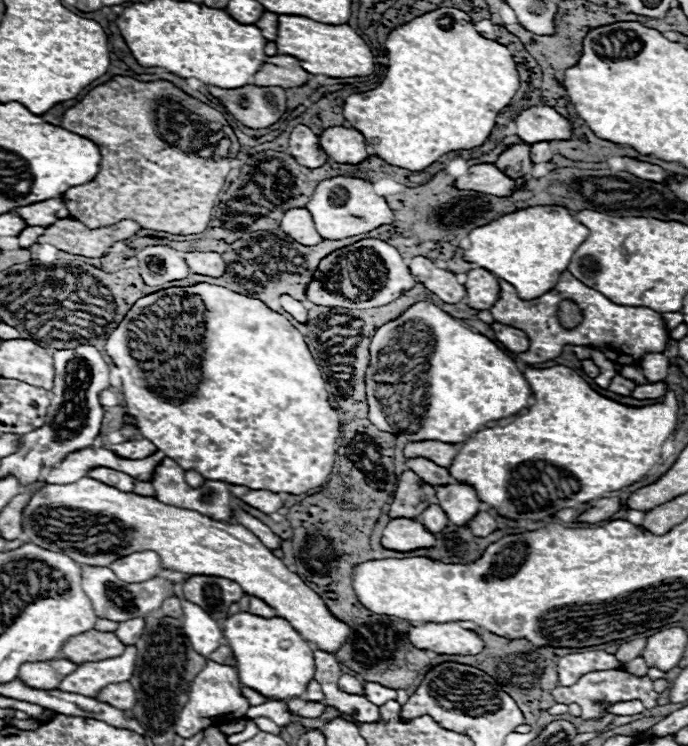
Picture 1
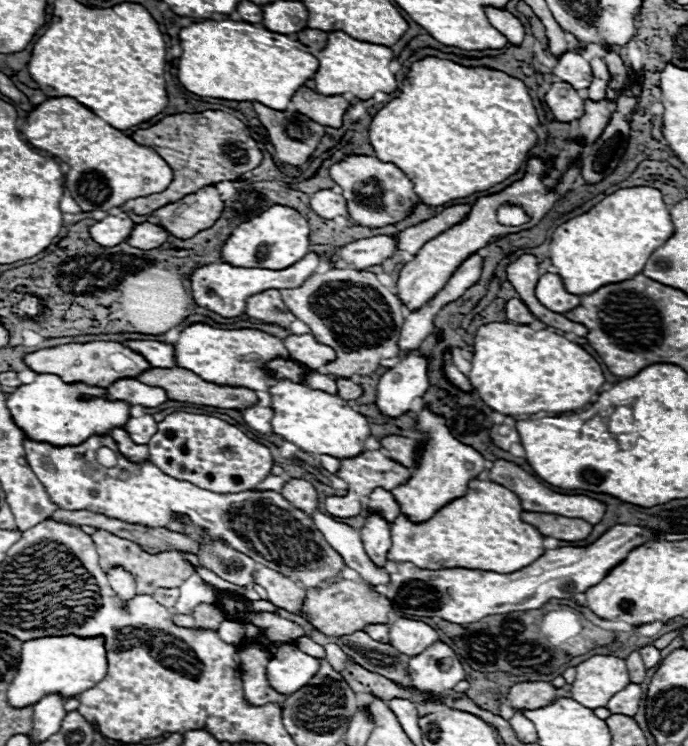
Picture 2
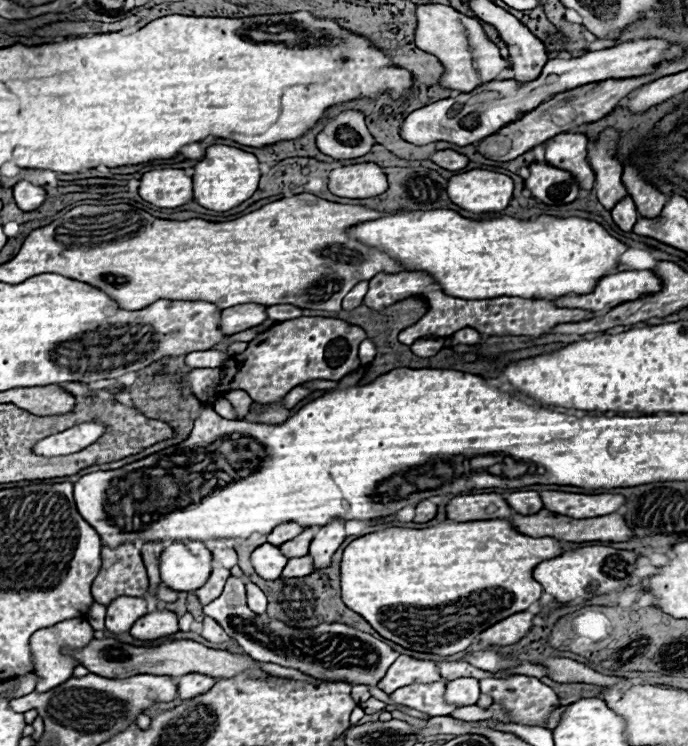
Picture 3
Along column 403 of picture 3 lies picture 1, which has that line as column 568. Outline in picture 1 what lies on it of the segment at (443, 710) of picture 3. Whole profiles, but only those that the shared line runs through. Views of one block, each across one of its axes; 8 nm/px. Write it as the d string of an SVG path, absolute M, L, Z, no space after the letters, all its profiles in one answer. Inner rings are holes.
M600 670L600 672L588 672L584 674L574 688L562 688L562 696L566 704L580 704L584 706L584 718L592 718L600 712L596 706L598 702L624 702L624 700L640 700L644 708L658 706L658 694L652 688L652 680L648 676L634 676L626 670Z

